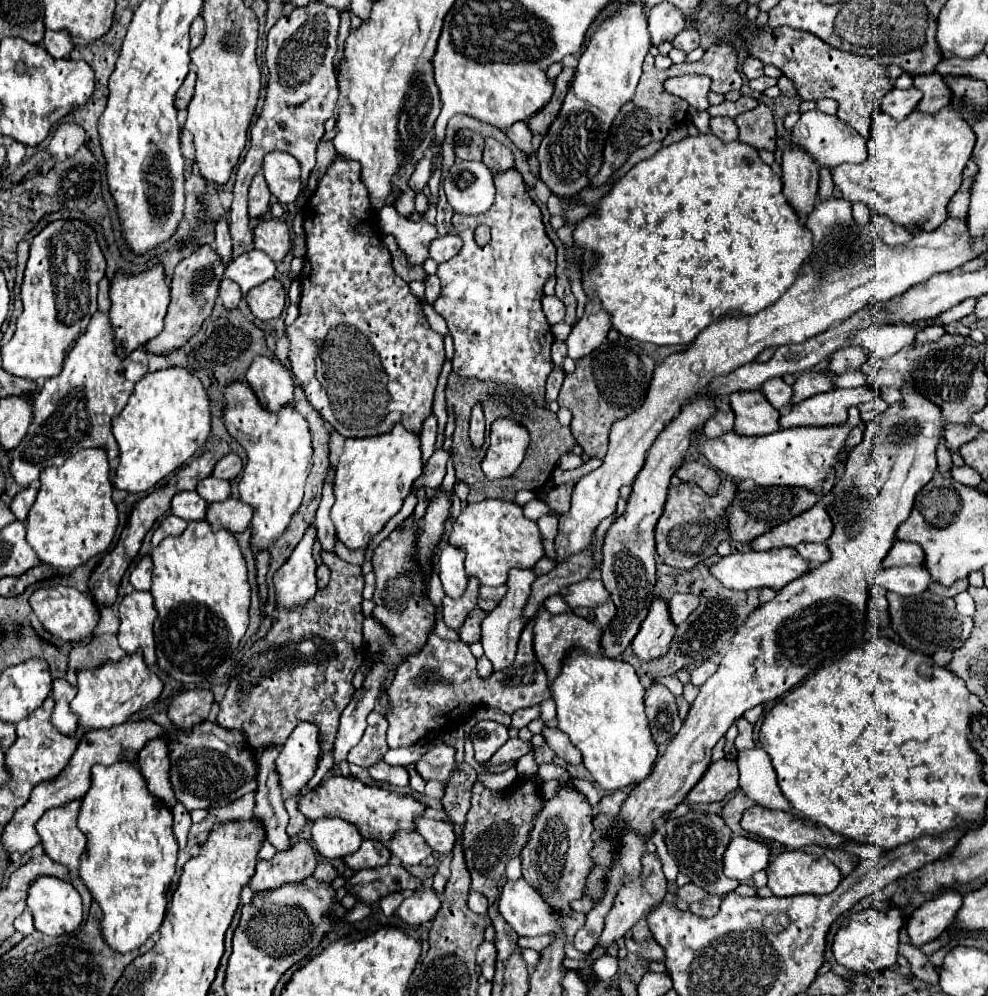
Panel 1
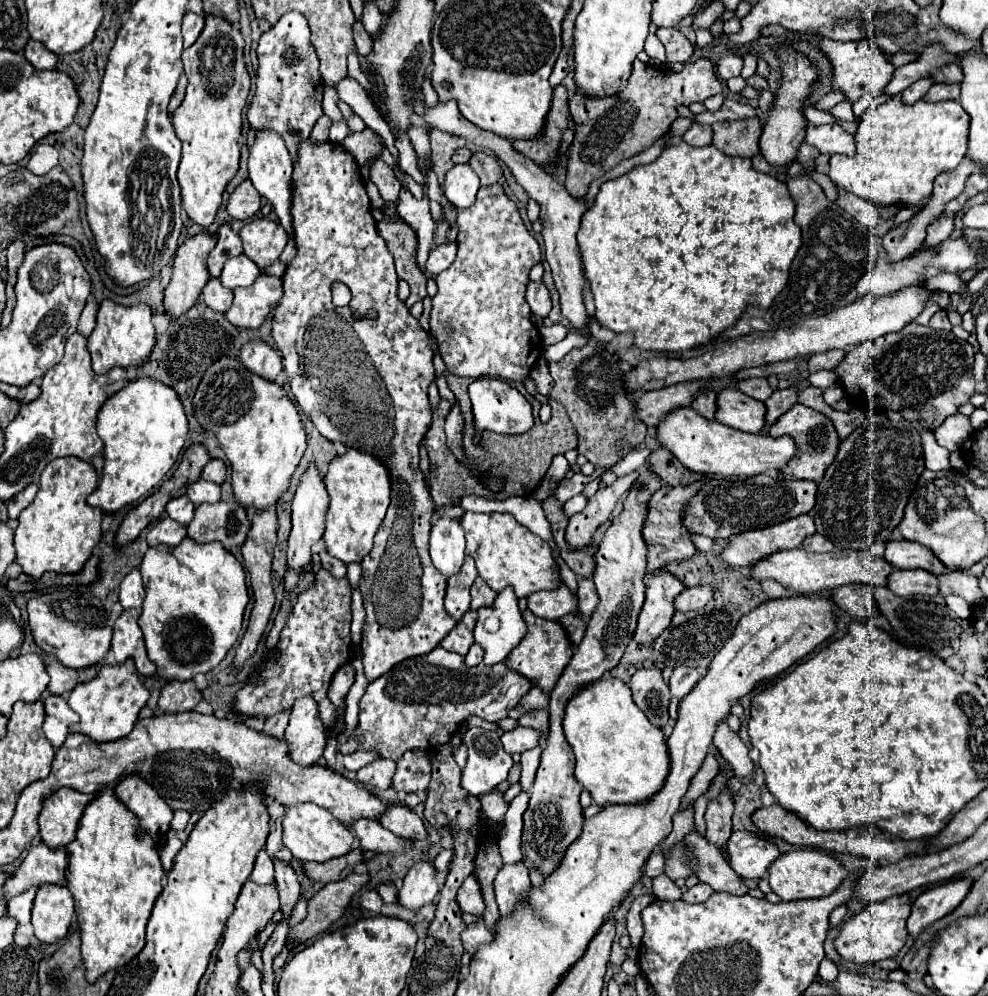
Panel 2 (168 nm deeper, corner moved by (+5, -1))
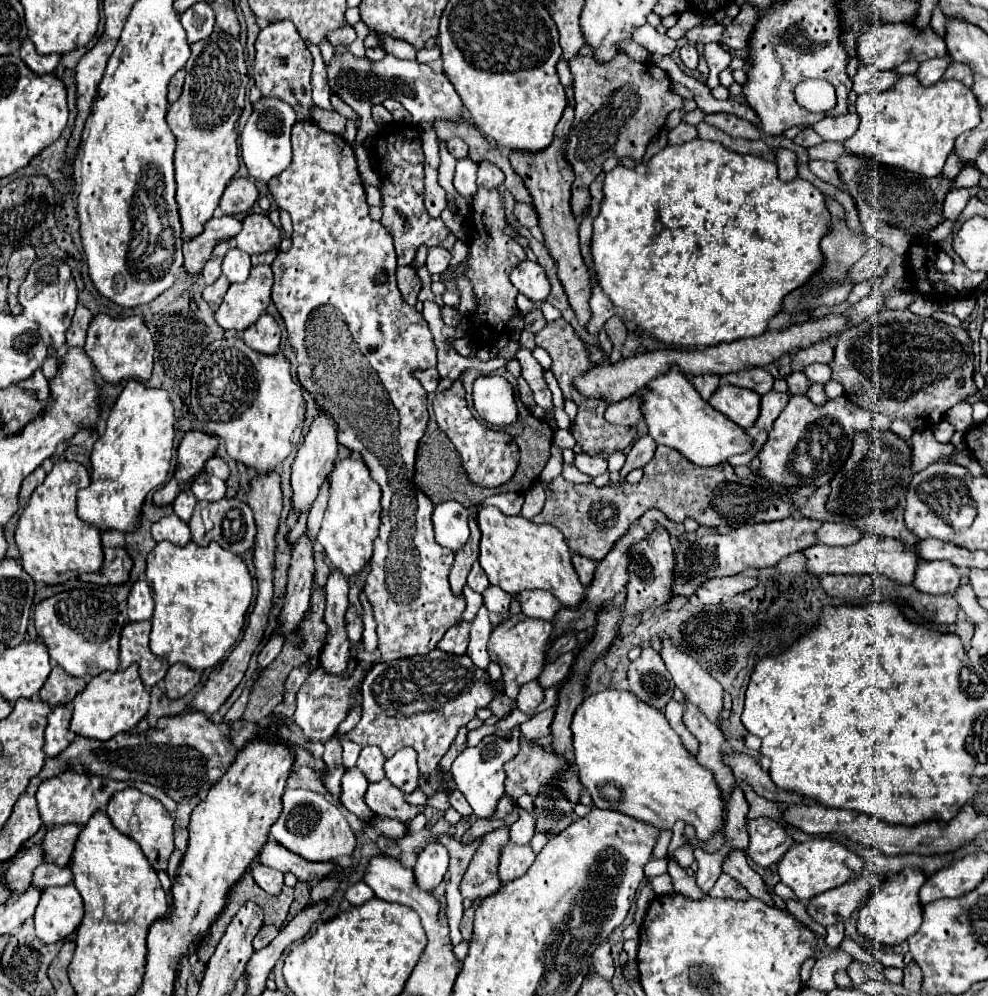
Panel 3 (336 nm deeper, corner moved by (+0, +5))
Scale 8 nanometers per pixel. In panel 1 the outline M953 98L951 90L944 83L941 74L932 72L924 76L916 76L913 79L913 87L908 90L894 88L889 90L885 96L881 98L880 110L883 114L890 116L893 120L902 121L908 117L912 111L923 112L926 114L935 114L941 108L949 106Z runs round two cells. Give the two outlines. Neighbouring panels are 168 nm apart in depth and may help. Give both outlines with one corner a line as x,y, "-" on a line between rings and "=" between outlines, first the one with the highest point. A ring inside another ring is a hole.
932,72
913,79
913,87
921,92
921,99
916,104
915,111
935,114
941,108
949,106
953,98
951,90
944,83
941,74
=
915,87
908,90
894,88
881,98
880,110
893,120
902,121
908,114
915,111
916,104
921,99
921,92

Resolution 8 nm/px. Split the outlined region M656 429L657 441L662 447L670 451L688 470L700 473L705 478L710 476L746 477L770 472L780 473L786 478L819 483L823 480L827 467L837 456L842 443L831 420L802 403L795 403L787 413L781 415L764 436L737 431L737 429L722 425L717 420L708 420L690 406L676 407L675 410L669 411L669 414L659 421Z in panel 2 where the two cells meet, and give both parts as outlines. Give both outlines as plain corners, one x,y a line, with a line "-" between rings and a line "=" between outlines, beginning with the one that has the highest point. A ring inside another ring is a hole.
795,403
787,413
781,415
779,420
771,425
767,433
772,438
791,437
796,445
794,458
787,463
787,466
781,467
779,473
786,478
814,481
815,483
823,480
827,467
837,456
837,451
842,443
831,420
821,412
814,411
802,403
=
676,407
669,411
659,424
657,441
670,451
683,466
705,478
722,476
728,478
760,475
765,472
779,473
780,468
796,454
796,445
788,436
772,438
737,431
726,427
717,420
708,420
695,411
693,407

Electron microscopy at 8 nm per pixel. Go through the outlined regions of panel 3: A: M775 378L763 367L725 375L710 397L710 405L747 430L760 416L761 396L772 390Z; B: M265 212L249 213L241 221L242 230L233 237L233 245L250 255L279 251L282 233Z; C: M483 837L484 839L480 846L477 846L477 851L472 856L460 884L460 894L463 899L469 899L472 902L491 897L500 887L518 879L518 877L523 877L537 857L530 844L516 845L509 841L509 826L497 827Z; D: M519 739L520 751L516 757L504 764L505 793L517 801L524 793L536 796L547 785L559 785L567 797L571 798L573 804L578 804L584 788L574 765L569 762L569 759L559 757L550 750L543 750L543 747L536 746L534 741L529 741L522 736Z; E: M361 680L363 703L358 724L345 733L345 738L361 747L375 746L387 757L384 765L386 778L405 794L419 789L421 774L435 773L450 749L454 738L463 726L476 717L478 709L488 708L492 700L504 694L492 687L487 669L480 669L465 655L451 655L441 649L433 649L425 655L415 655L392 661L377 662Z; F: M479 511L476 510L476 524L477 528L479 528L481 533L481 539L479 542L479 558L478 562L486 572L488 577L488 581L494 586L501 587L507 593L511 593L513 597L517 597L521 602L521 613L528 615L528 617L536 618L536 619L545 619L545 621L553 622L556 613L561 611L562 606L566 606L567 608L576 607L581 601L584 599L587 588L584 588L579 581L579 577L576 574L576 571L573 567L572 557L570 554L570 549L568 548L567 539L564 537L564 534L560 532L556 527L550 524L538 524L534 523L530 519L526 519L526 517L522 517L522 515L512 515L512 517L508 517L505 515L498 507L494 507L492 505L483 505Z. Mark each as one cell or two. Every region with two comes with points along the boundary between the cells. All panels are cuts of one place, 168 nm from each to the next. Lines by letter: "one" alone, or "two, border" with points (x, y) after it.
A: two, border (724, 381), (749, 388), (761, 395)
B: one
C: two, border (509, 841), (501, 849), (497, 866), (497, 875), (503, 885)
D: one
E: two, border (387, 758), (400, 748), (409, 745), (417, 753), (417, 765), (421, 773)
F: two, border (517, 597), (523, 590), (543, 588), (549, 590), (563, 605)

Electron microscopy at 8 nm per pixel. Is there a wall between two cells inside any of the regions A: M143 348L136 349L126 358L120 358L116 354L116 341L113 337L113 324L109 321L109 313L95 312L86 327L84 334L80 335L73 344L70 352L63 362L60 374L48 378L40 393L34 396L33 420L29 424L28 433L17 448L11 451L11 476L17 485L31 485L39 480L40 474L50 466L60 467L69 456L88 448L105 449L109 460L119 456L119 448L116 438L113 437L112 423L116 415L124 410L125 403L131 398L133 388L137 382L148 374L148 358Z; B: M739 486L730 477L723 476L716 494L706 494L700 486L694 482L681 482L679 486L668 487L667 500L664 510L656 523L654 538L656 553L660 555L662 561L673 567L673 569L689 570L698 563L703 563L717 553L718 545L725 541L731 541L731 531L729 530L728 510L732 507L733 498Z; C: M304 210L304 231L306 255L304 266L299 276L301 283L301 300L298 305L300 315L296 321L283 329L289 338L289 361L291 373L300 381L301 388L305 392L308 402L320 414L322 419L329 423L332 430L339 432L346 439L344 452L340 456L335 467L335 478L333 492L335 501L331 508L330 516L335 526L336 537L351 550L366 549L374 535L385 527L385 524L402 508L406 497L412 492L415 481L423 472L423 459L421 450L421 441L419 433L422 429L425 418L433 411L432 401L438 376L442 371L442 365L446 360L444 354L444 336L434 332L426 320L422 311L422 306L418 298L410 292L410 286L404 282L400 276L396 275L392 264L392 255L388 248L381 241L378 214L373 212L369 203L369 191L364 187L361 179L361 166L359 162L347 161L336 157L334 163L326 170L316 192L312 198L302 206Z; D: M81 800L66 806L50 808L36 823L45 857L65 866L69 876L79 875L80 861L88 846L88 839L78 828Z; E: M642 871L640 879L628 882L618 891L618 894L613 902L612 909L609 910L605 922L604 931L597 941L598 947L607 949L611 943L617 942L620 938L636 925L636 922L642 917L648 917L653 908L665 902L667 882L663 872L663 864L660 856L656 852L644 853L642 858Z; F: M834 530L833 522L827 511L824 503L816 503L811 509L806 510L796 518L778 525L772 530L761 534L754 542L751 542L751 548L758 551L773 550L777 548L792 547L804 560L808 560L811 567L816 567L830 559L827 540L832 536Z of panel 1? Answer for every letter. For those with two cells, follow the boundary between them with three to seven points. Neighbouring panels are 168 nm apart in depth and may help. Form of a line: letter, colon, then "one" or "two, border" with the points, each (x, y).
A: one
B: one
C: two, border (418, 433), (397, 422), (386, 432), (346, 439)
D: one
E: one
F: two, border (826, 544), (800, 542), (794, 547)

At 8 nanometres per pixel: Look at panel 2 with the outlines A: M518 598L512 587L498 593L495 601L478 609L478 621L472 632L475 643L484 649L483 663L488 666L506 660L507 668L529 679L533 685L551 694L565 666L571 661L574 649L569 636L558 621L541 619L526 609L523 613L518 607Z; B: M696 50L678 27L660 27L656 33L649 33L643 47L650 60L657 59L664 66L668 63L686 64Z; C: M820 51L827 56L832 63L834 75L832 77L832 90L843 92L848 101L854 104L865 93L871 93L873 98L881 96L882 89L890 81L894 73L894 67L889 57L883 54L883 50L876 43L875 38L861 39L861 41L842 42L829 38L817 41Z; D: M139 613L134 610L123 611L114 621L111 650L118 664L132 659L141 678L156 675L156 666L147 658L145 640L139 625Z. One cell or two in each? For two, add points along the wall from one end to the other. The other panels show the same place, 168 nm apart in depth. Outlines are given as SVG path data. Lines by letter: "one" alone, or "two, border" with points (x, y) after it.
A: two, border (522, 613), (521, 616), (526, 626), (524, 634), (508, 653), (506, 659)
B: two, border (656, 33), (658, 40), (664, 47), (667, 63)
C: one
D: one

